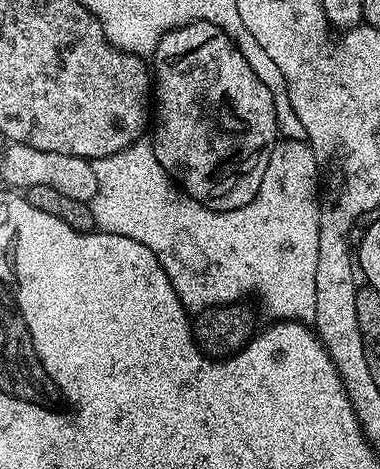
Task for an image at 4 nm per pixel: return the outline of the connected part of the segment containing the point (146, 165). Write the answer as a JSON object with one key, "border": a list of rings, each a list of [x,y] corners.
{"border":[[[150,140],[134,141],[121,152],[94,162],[97,191],[89,202],[96,226],[104,233],[125,235],[137,239],[161,263],[173,291],[188,311],[211,309],[215,305],[233,305],[242,302],[252,293],[263,304],[271,319],[314,322],[317,311],[317,239],[319,238],[320,202],[315,202],[315,188],[321,185],[321,166],[311,146],[299,141],[283,141],[272,148],[265,175],[257,195],[245,207],[229,211],[207,209],[197,203],[157,163],[154,144]]]}

